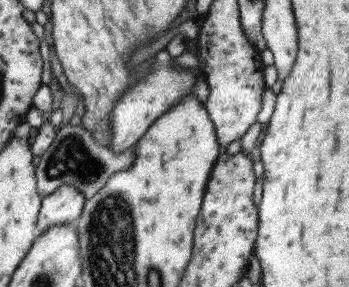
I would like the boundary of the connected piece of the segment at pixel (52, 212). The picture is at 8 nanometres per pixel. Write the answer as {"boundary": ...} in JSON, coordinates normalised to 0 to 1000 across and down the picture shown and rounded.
{"boundary":[[[169,641],[152,669],[115,693],[103,777],[109,815],[158,780],[212,777],[235,742],[244,700],[221,655],[198,641]]]}

